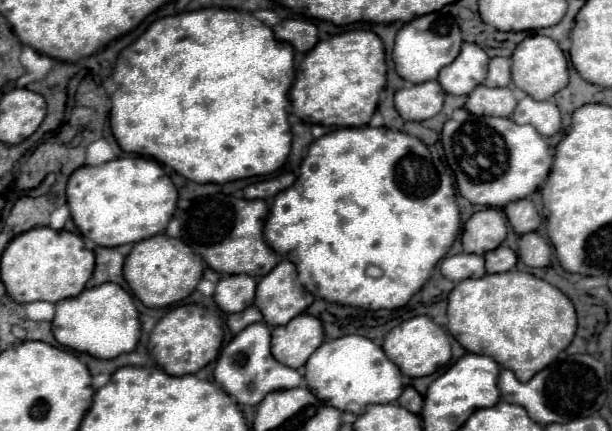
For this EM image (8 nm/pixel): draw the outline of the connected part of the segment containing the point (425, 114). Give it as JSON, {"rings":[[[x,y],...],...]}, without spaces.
{"rings":[[[430,80],[410,88],[402,88],[394,96],[394,104],[404,120],[412,122],[428,120],[442,110],[444,104],[442,86],[436,80]]]}

